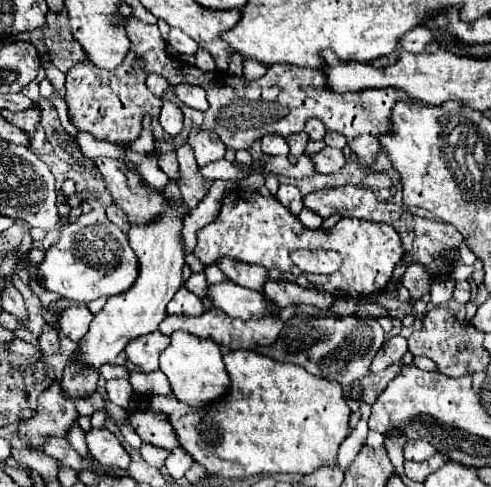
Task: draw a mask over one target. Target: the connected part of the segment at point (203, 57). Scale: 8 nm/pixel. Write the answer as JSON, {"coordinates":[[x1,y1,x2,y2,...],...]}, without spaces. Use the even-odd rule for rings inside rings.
{"coordinates":[[199,49,197,55,195,55,195,67,199,67,201,71,213,71,215,69,215,61,205,49]]}

